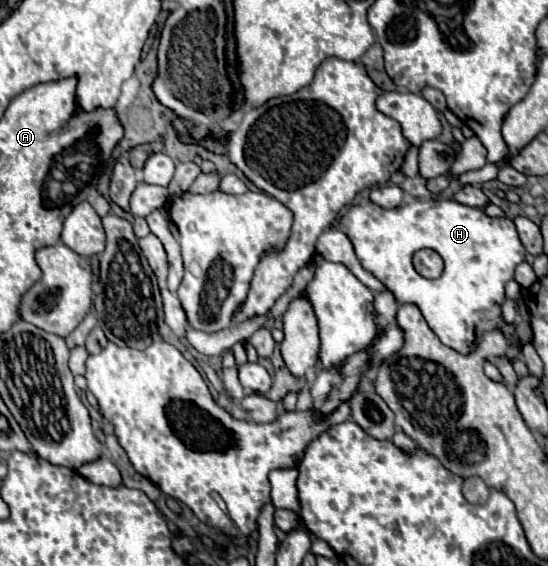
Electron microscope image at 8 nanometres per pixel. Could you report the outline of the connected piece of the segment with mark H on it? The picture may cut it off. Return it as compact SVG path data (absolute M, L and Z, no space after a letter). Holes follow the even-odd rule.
M411 199L409 203L395 209L385 209L369 201L365 205L349 207L341 217L339 227L351 239L363 269L373 273L395 295L399 303L417 305L427 325L441 339L441 343L459 353L473 351L475 341L483 331L501 325L505 283L513 279L515 267L525 261L527 253L511 219L491 219L483 213L483 209L461 205L453 199ZM423 247L431 247L443 257L445 269L439 279L425 279L415 271L411 259Z

